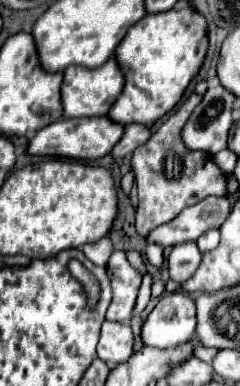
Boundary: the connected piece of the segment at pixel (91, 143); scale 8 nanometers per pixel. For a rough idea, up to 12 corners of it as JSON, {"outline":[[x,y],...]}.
{"outline":[[105,117],[59,119],[29,155],[101,159],[123,127]]}

